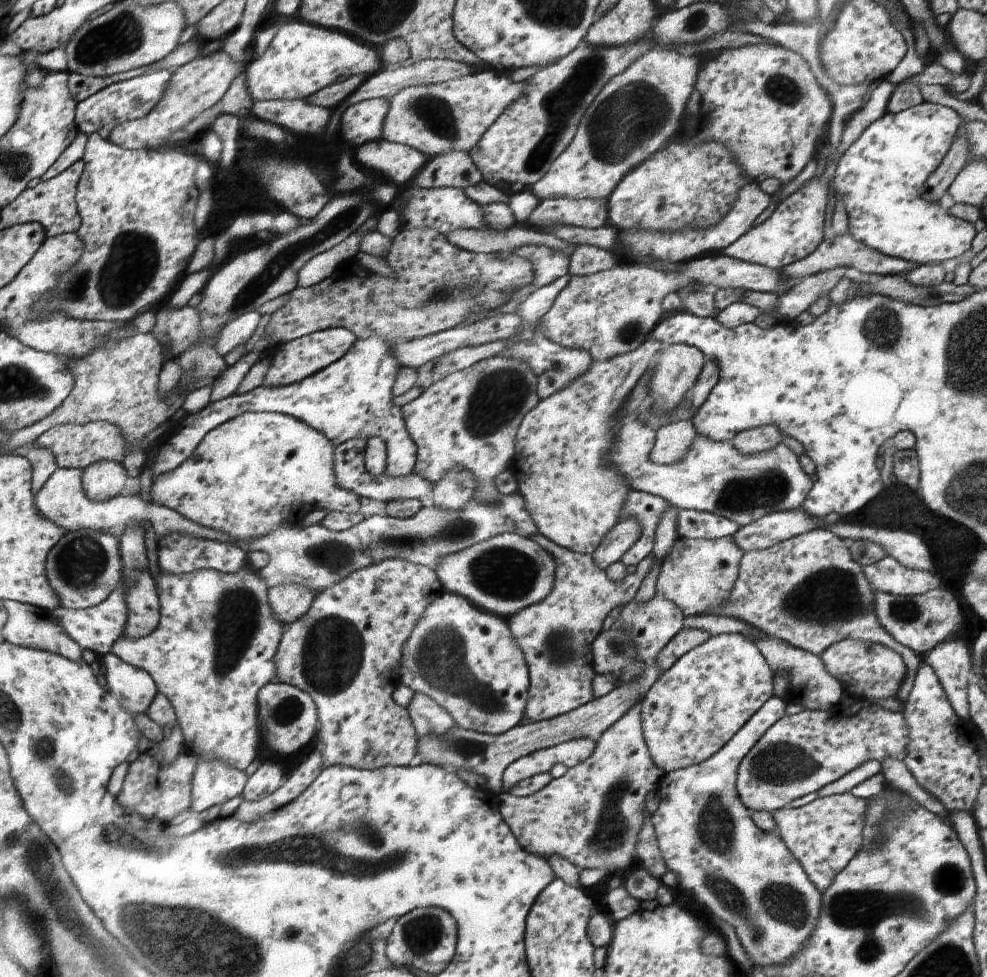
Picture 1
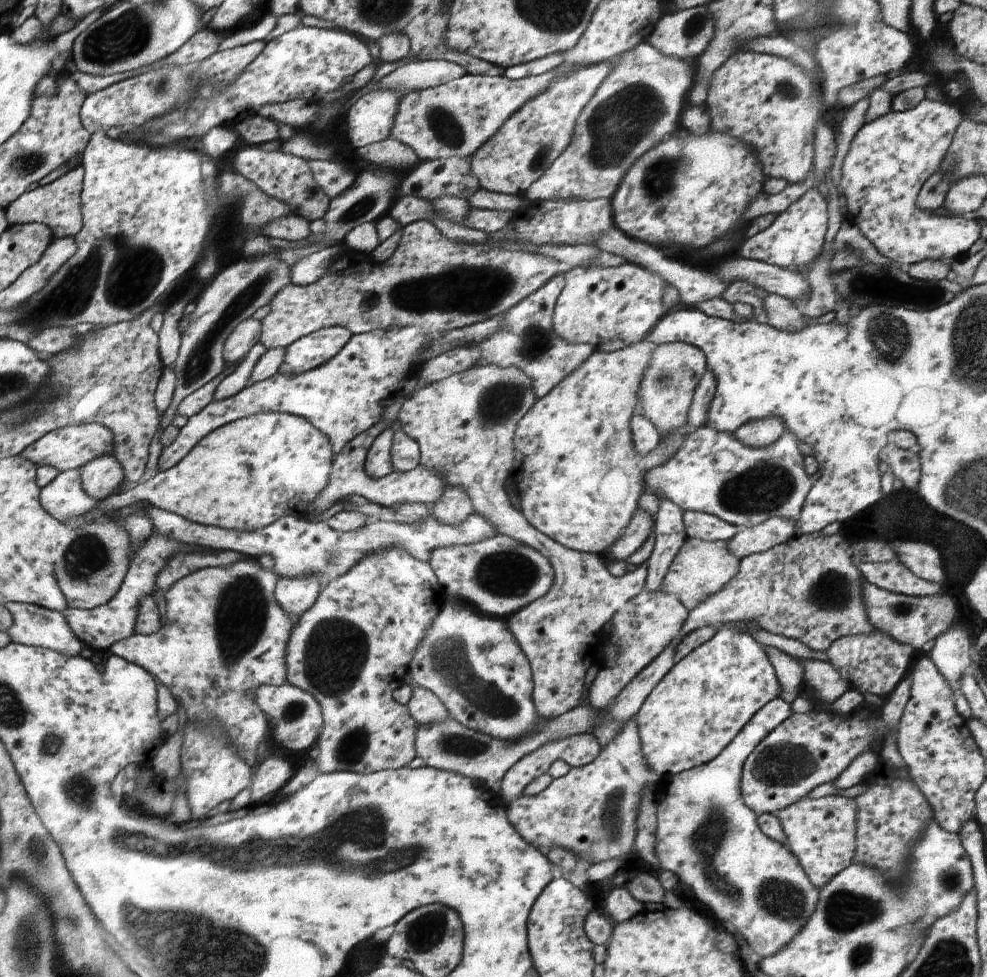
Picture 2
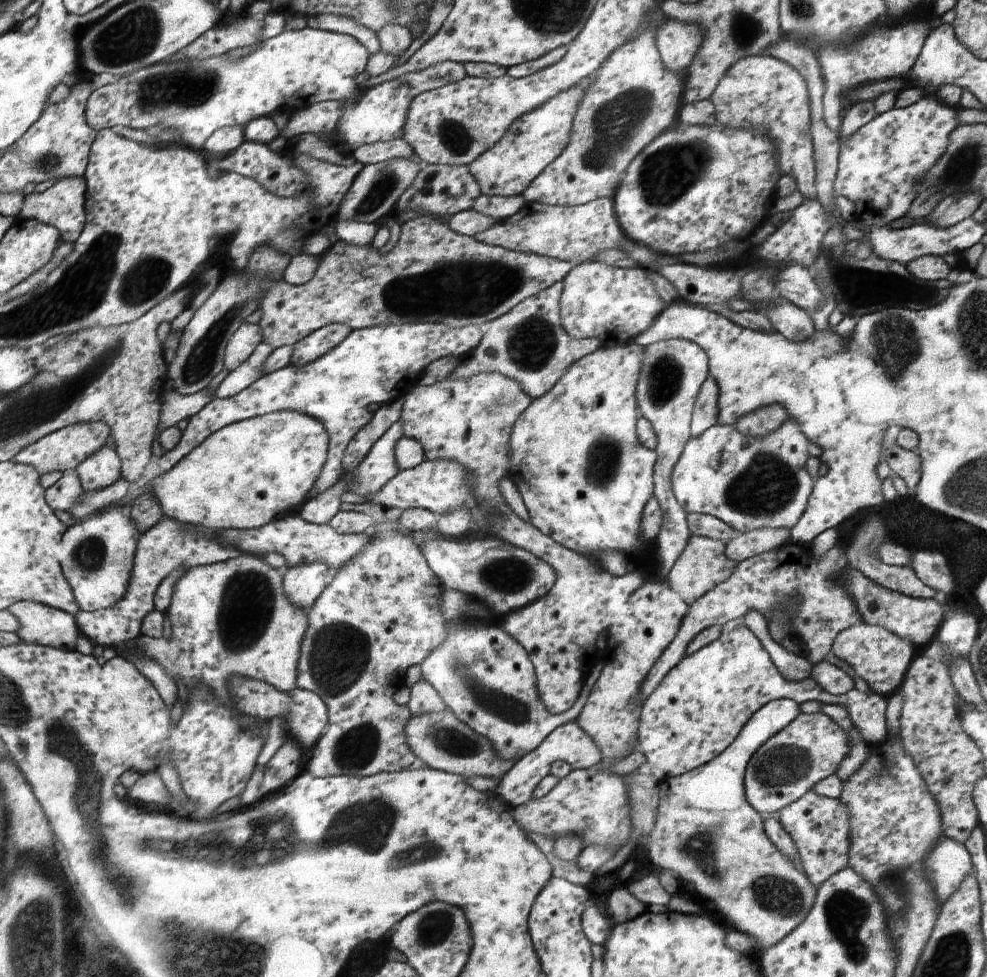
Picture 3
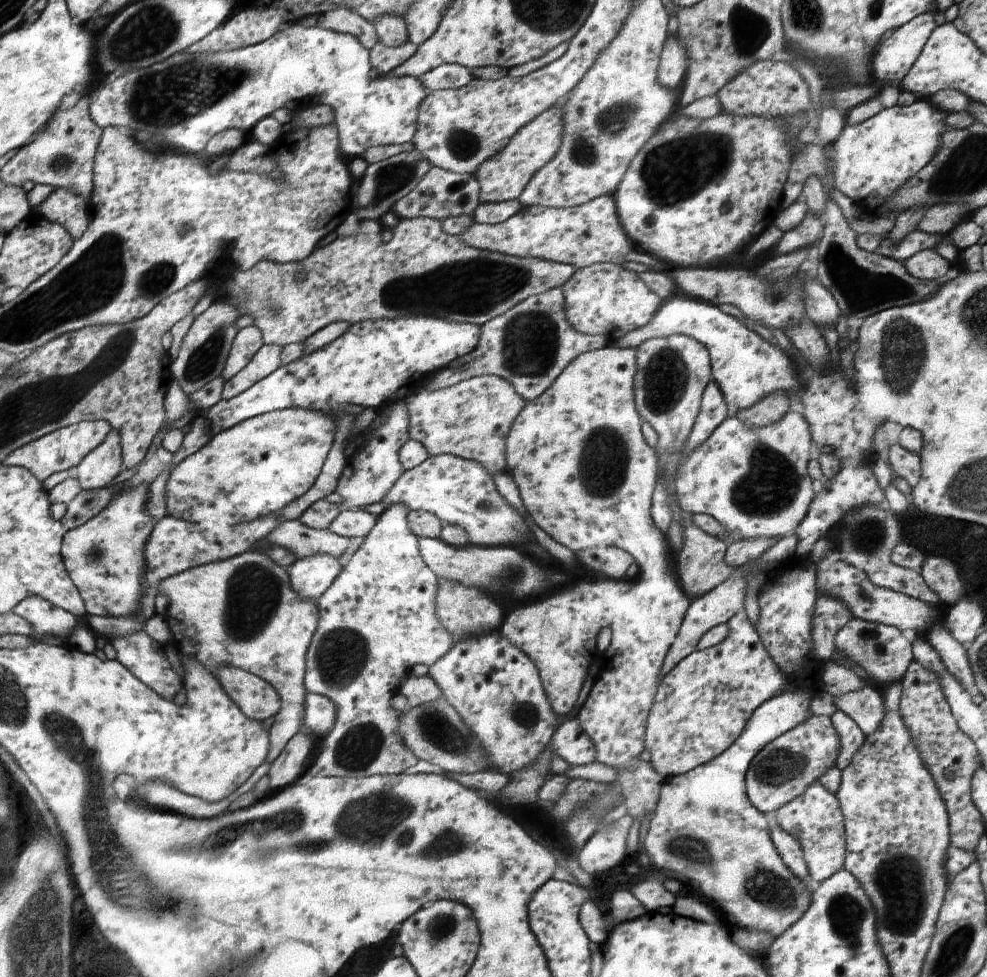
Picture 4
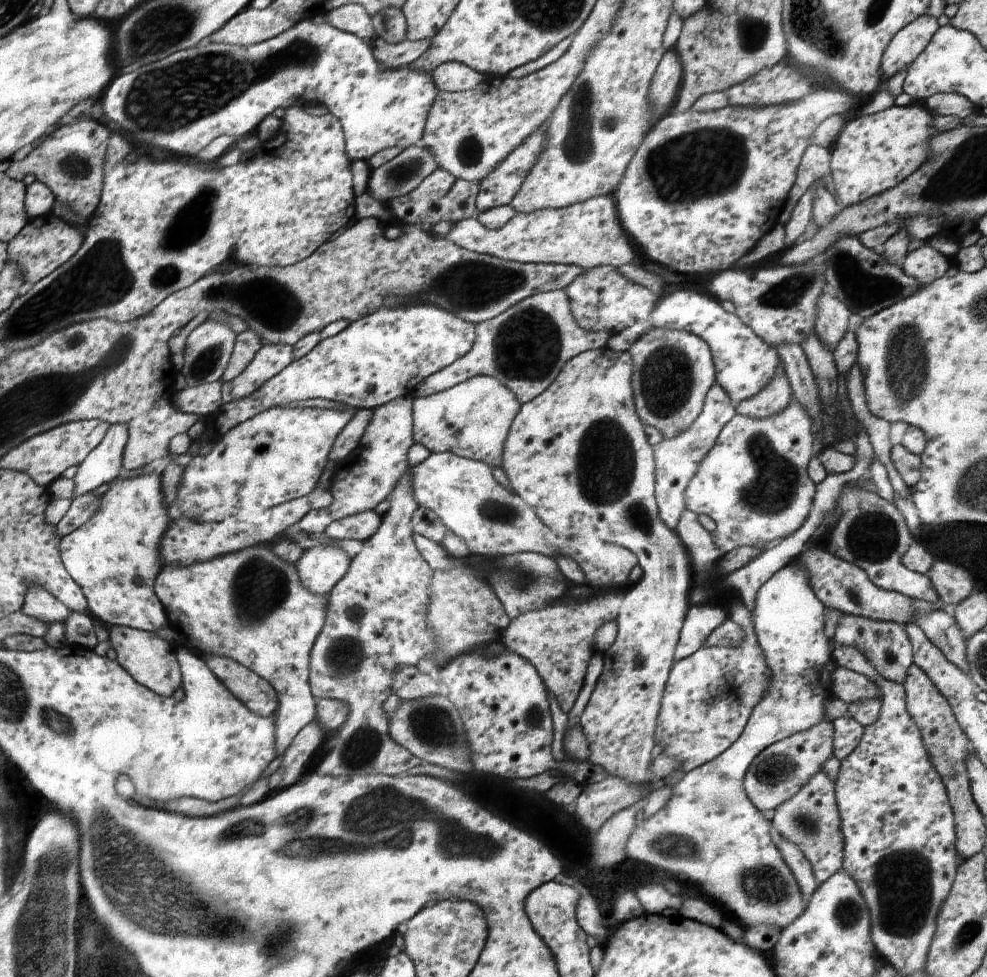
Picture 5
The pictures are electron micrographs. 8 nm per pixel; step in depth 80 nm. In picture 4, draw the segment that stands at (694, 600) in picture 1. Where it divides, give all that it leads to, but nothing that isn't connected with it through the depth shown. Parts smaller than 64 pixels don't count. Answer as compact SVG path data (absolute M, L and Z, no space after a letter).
M683 512L683 545L676 554L676 568L681 587L692 601L709 593L712 589L716 589L721 582L733 575L735 569L727 565L725 561L727 544L694 526L691 516Z

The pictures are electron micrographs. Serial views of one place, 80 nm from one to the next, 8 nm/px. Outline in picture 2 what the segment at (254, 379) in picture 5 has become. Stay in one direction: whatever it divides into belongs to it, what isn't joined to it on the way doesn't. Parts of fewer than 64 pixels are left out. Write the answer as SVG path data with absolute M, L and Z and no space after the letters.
M260 342L256 343L248 352L246 357L240 362L234 372L230 372L218 384L214 393L214 400L224 401L227 398L233 397L235 394L241 392L248 384L248 378L254 370L254 366L264 352L268 349Z

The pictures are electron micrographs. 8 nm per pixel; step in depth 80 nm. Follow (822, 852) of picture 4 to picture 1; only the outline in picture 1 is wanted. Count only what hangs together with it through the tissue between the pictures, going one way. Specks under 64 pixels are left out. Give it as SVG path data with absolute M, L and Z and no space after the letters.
M838 793L818 797L798 808L782 807L771 815L779 837L802 865L814 886L823 893L832 884L834 877L844 870L861 850L866 813L867 799L856 797L851 793Z

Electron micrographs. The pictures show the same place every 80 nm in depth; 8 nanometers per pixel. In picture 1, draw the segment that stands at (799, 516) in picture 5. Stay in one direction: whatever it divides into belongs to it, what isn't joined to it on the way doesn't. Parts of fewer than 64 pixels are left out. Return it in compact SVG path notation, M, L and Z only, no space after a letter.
M637 412L628 414L609 462L624 475L632 490L662 497L676 509L711 512L743 527L779 510L800 509L813 485L800 466L799 456L783 443L773 450L745 455L731 442L714 441L696 433L685 457L674 464L659 465L650 458L655 440L656 431L643 423Z

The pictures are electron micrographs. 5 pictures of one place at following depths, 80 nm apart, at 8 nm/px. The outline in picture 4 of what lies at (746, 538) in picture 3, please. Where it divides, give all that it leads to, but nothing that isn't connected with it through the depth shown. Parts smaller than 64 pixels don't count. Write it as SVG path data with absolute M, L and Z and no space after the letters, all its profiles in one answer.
M754 537L735 540L725 550L727 565L737 569L744 563L756 562L776 542L774 537Z

